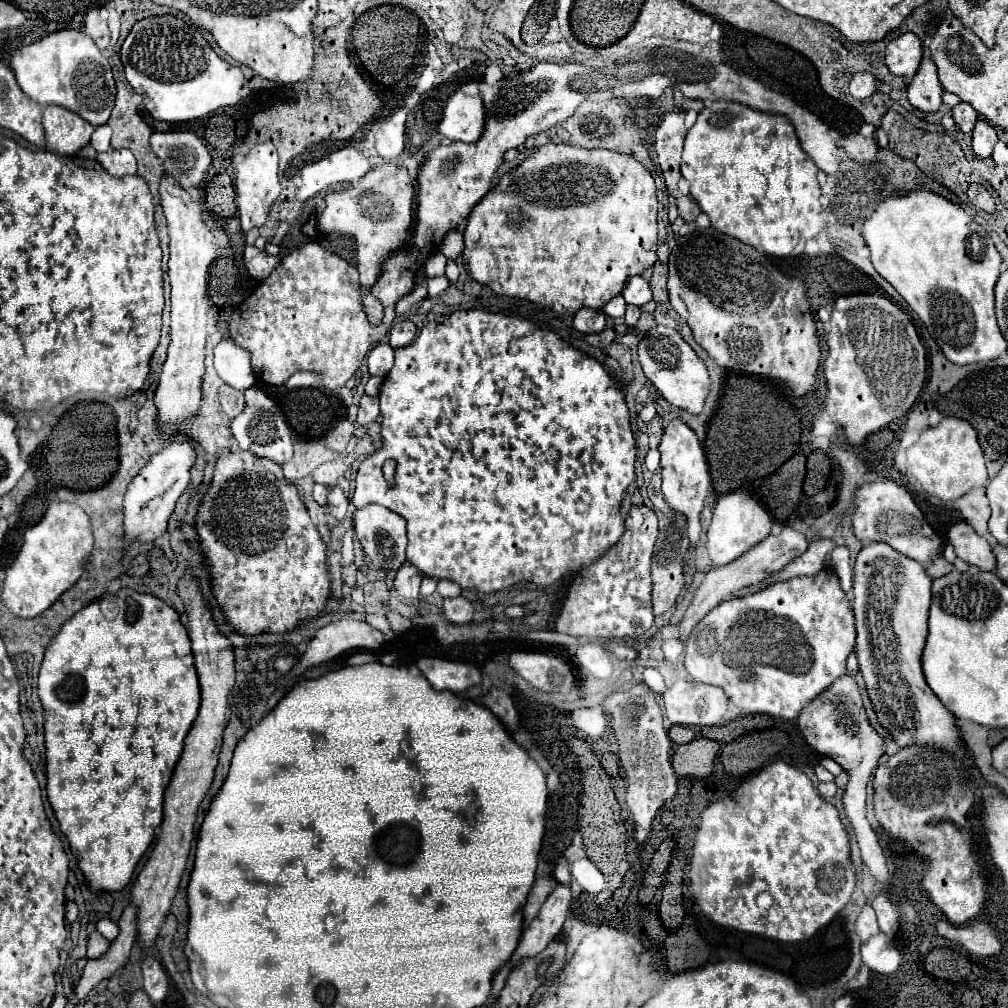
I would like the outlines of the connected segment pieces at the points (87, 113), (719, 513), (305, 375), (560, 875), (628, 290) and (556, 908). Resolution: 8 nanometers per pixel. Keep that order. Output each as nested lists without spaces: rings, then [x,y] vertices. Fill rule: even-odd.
[[[63,29],[31,43],[11,57],[11,69],[19,87],[41,107],[61,105],[81,115],[91,125],[107,123],[115,103],[113,71],[93,39],[75,29]]]
[[[737,489],[731,493],[725,493],[717,499],[717,505],[713,509],[713,519],[711,525],[705,533],[705,547],[715,565],[727,565],[729,561],[737,559],[745,551],[749,551],[755,543],[765,539],[771,531],[773,519],[765,505],[751,495],[747,489]]]
[[[297,371],[285,385],[289,389],[301,389],[301,387],[319,387],[321,373],[309,373],[309,371]]]
[[[559,857],[559,859],[557,859],[555,879],[559,879],[561,883],[571,883],[571,871],[569,871],[569,863],[567,863],[565,857]]]
[[[631,277],[621,295],[627,303],[643,307],[647,301],[651,301],[651,287],[643,277]]]
[[[559,883],[557,889],[553,889],[553,893],[545,899],[545,905],[541,907],[539,915],[523,931],[519,947],[511,959],[513,965],[517,965],[521,957],[533,957],[547,947],[547,943],[561,931],[569,907],[571,907],[571,887]]]

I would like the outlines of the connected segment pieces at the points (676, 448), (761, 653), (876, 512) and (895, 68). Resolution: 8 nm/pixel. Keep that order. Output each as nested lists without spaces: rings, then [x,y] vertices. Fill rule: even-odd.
[[[673,419],[663,433],[663,439],[659,443],[659,453],[661,453],[661,475],[663,475],[663,495],[667,505],[685,515],[687,519],[687,535],[691,545],[697,545],[701,537],[701,523],[699,523],[699,513],[703,509],[703,501],[709,495],[711,489],[711,475],[707,467],[705,453],[699,445],[697,435],[681,421]]]
[[[821,569],[819,573],[815,573],[811,577],[793,577],[793,579],[783,581],[783,583],[773,583],[771,587],[761,589],[757,593],[751,593],[751,595],[745,595],[745,597],[737,597],[737,599],[729,599],[729,601],[723,601],[721,605],[713,607],[709,611],[709,615],[705,615],[705,619],[699,621],[699,625],[693,629],[693,633],[687,639],[685,669],[689,671],[689,675],[695,681],[721,687],[725,691],[725,695],[729,697],[729,701],[735,703],[745,715],[763,713],[763,715],[771,715],[771,717],[781,717],[785,721],[795,721],[805,705],[809,705],[815,697],[819,697],[819,693],[825,691],[835,679],[845,675],[845,663],[847,663],[847,659],[849,659],[849,655],[853,651],[853,645],[855,645],[855,627],[853,625],[855,625],[855,621],[853,621],[851,601],[845,595],[845,591],[841,589],[837,573],[833,569]]]
[[[893,481],[865,483],[855,491],[855,515],[853,515],[855,537],[863,543],[883,541],[889,543],[895,551],[929,565],[935,557],[941,555],[941,537],[927,523],[921,509],[915,505],[913,497]]]
[[[911,31],[891,41],[885,51],[885,63],[889,71],[893,75],[907,77],[907,79],[911,79],[917,73],[921,59],[923,59],[923,41]]]

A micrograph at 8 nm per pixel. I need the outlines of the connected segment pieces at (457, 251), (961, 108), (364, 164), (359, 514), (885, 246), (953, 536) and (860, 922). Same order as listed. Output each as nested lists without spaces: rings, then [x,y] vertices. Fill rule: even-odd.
[[[451,229],[445,235],[445,241],[441,241],[441,249],[439,249],[447,259],[457,259],[463,251],[463,233],[459,229]]]
[[[959,103],[959,105],[953,107],[951,113],[953,113],[953,119],[955,119],[955,123],[959,125],[959,129],[961,129],[963,133],[971,135],[973,127],[975,127],[975,123],[977,123],[977,111],[975,111],[973,107],[969,107],[967,103]]]
[[[347,145],[339,151],[323,157],[321,161],[303,167],[303,171],[301,171],[303,185],[297,189],[295,201],[303,203],[305,199],[313,197],[321,189],[329,187],[331,183],[359,181],[369,169],[371,169],[371,165],[363,157],[363,153],[357,151],[353,145]]]
[[[365,505],[361,509],[355,509],[353,513],[353,529],[357,533],[357,539],[363,545],[363,551],[371,559],[371,563],[379,569],[399,569],[405,563],[405,547],[407,547],[407,531],[405,531],[405,519],[391,509],[385,509],[381,505]]]
[[[911,191],[905,197],[889,197],[881,201],[873,215],[863,223],[861,233],[871,249],[871,261],[877,273],[885,277],[921,317],[949,361],[955,365],[971,365],[1005,355],[1007,341],[1001,335],[995,317],[995,283],[999,277],[1001,255],[981,225],[961,207],[931,191]],[[975,297],[981,297],[981,305],[975,305]]]
[[[959,521],[955,523],[947,533],[949,543],[955,547],[955,553],[959,559],[967,561],[969,565],[979,567],[981,571],[993,571],[995,569],[995,555],[991,551],[991,545],[975,533],[975,529]]]
[[[866,904],[863,907],[855,922],[855,931],[863,943],[879,932],[877,917],[871,905]]]

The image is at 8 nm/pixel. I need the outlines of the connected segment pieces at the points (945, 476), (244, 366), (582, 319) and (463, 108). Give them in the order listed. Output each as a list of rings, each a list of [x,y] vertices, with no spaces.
[[[943,417],[937,427],[927,427],[919,441],[907,449],[907,471],[919,481],[927,495],[951,501],[963,497],[973,487],[987,485],[987,469],[977,431],[959,417]]]
[[[223,339],[213,349],[215,353],[215,371],[217,375],[237,391],[245,391],[255,385],[255,375],[249,365],[247,349],[235,345],[233,339]]]
[[[581,309],[573,319],[573,327],[581,333],[601,333],[605,329],[605,313],[597,309]]]
[[[455,91],[447,99],[437,131],[451,141],[475,143],[483,133],[483,123],[485,111],[481,97],[471,97],[463,91]]]

